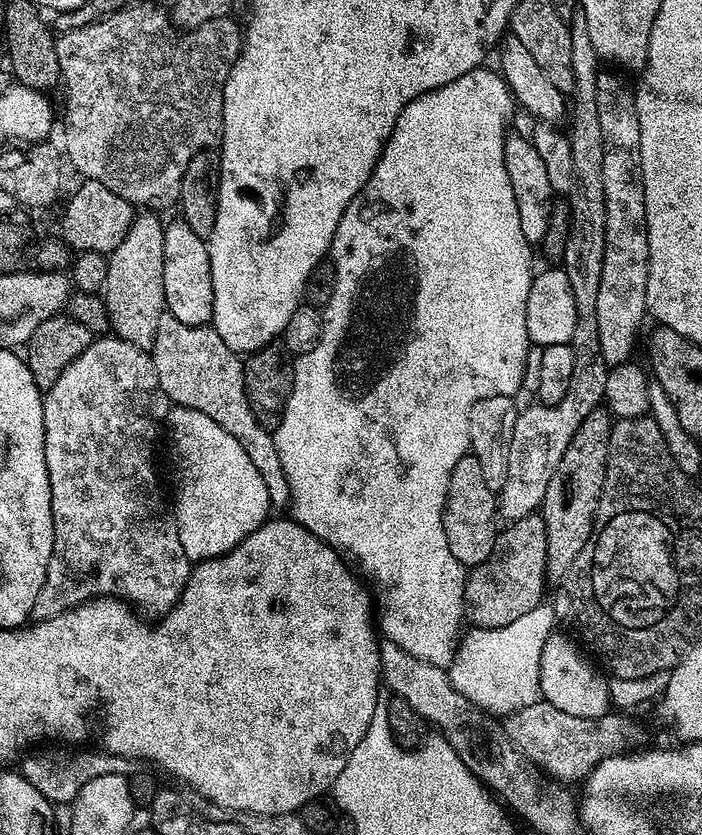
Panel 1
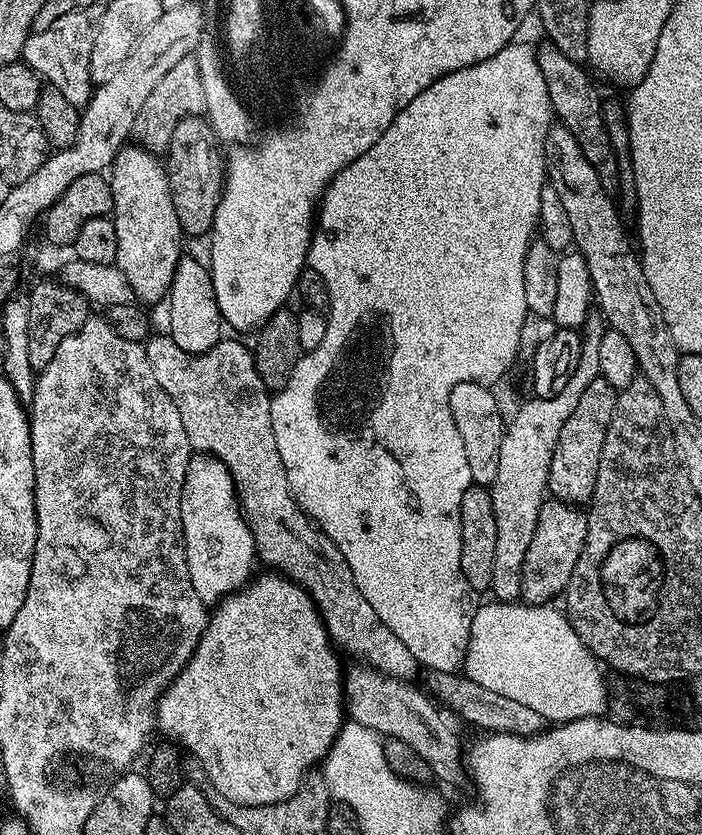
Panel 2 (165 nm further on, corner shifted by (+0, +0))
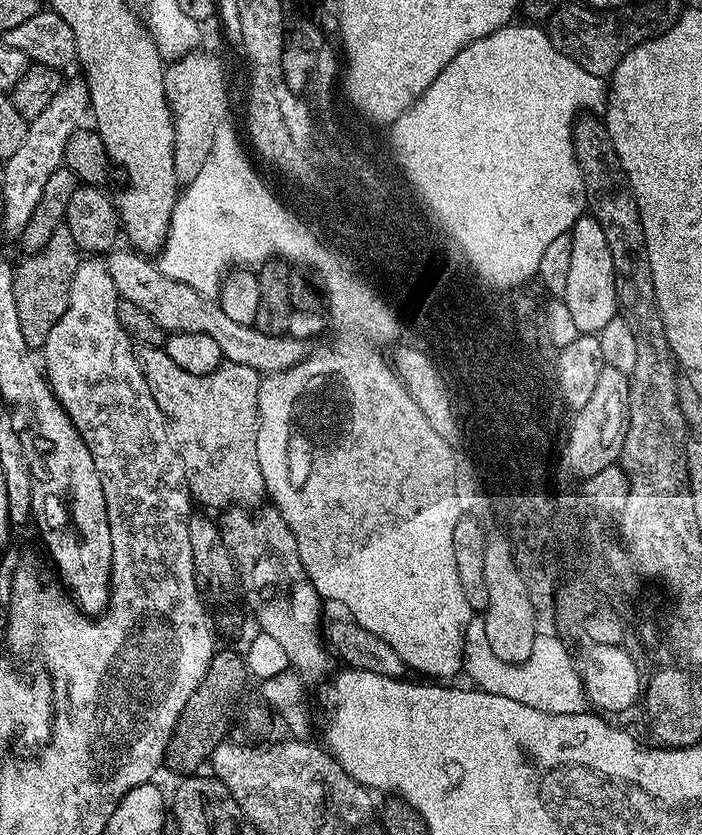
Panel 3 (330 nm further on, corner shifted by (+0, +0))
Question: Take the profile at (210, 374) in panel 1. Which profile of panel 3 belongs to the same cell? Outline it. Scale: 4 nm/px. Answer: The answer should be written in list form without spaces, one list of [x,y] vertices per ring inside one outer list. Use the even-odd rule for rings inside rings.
[[[145,344],[139,349],[140,369],[154,394],[154,402],[164,412],[170,431],[180,450],[182,466],[186,470],[188,488],[197,505],[223,510],[233,506],[255,509],[266,500],[266,489],[262,478],[262,466],[258,466],[258,434],[260,433],[260,411],[258,394],[262,391],[261,373],[250,366],[221,362],[210,374],[186,374],[182,366],[175,364],[163,347]]]

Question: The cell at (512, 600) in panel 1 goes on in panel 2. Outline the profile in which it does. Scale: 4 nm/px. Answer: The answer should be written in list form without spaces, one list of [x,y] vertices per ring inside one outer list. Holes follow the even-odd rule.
[[[555,498],[545,499],[542,510],[538,514],[538,526],[534,530],[534,538],[530,538],[530,550],[526,550],[526,562],[522,570],[522,590],[520,595],[525,604],[551,605],[556,595],[563,593],[574,574],[574,566],[578,566],[578,558],[584,549],[588,533],[587,515],[579,507],[567,504]]]

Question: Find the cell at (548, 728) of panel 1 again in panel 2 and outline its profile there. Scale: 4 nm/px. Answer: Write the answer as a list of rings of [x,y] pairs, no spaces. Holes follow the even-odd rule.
[[[429,671],[428,675],[428,688],[427,691],[430,693],[431,699],[435,701],[437,705],[443,706],[449,713],[457,712],[458,715],[461,716],[462,719],[465,720],[468,724],[474,724],[478,728],[484,728],[480,730],[485,730],[487,733],[489,732],[509,732],[510,734],[514,734],[517,736],[537,736],[539,732],[545,731],[546,721],[544,719],[544,713],[539,712],[538,710],[530,710],[530,706],[526,706],[523,702],[523,699],[517,698],[515,696],[503,696],[502,694],[494,694],[494,690],[492,688],[487,688],[486,686],[478,686],[478,682],[474,682],[470,677],[461,674],[460,672],[433,672]]]

